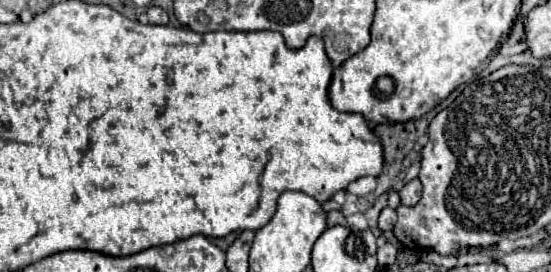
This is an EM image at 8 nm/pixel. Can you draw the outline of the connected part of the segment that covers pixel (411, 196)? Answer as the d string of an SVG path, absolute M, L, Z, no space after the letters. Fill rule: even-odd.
M414 178L414 180L406 182L406 184L404 184L404 188L400 190L402 204L406 204L406 206L414 206L414 204L418 204L420 194L422 194L422 184L420 184L420 180L418 180L418 178Z

